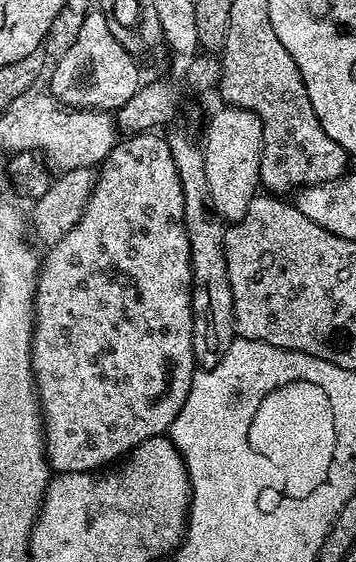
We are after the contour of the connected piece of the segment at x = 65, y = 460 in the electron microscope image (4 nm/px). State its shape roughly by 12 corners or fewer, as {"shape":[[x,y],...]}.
{"shape":[[119,139],[49,245],[46,461],[169,433],[196,371],[169,139]]}

